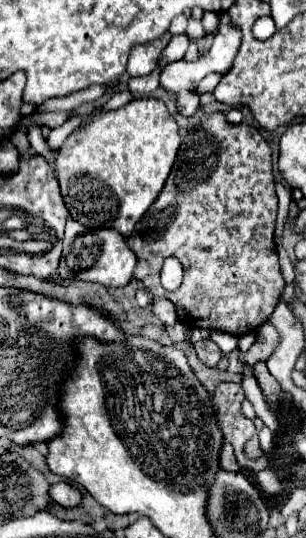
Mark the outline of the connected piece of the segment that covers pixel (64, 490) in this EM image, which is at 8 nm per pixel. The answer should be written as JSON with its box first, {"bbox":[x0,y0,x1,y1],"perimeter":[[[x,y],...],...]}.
{"bbox":[49,482,81,508],"perimeter":[[[65,482],[53,484],[51,490],[49,490],[49,494],[51,494],[51,498],[53,498],[57,504],[61,504],[61,506],[65,506],[65,508],[73,508],[73,506],[77,506],[77,504],[81,502],[81,492],[75,490],[73,486],[65,484]]]}

